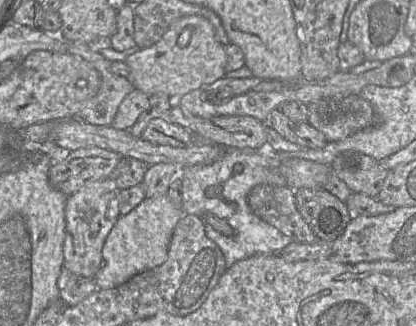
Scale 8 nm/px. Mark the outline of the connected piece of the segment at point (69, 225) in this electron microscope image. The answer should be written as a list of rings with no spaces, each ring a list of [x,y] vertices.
[[[109,177],[93,182],[68,197],[65,206],[66,235],[63,245],[63,266],[73,274],[93,279],[100,269],[103,262],[103,245],[121,215],[119,192],[115,182]]]

